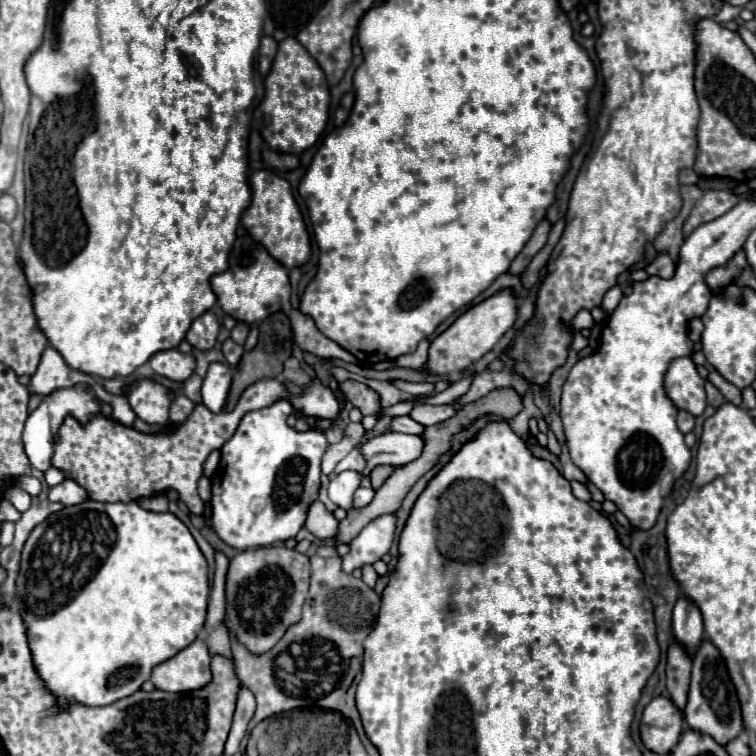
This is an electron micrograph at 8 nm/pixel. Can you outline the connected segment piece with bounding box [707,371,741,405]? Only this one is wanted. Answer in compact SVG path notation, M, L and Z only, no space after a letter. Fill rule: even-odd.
M711 371L707 379L709 379L709 381L711 381L711 383L725 395L725 399L727 399L729 403L733 403L733 405L741 405L741 391L739 391L733 383L725 381L717 371Z

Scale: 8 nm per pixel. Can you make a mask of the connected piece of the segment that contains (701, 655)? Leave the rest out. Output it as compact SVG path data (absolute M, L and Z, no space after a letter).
M703 641L693 657L691 687L689 687L689 701L685 707L685 719L691 729L713 737L713 741L717 741L721 747L725 747L729 741L737 739L745 729L737 693L727 675L725 661L721 659L717 647L711 641Z

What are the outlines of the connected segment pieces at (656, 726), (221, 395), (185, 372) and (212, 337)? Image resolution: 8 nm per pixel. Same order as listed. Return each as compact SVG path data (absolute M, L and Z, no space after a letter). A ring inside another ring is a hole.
M655 697L641 717L641 741L649 751L669 753L681 735L683 715L667 697Z
M213 363L201 387L203 403L209 407L209 411L221 413L225 409L229 389L231 389L231 369L223 363Z
M169 349L169 351L155 353L149 359L149 365L157 375L183 383L191 377L191 373L195 369L195 359L193 359L193 355L181 353L179 349Z
M207 311L193 321L193 325L187 333L187 341L195 349L209 351L209 349L213 349L213 345L217 341L217 333L219 333L219 321L211 311Z

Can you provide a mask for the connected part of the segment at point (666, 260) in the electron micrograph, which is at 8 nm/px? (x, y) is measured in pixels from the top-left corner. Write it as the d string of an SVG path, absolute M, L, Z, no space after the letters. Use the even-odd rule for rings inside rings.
M661 251L661 253L657 253L657 257L645 267L645 271L647 271L649 275L659 275L659 277L663 277L663 279L669 279L669 277L673 277L673 273L675 273L675 261L671 259L671 255L669 255L667 251Z

